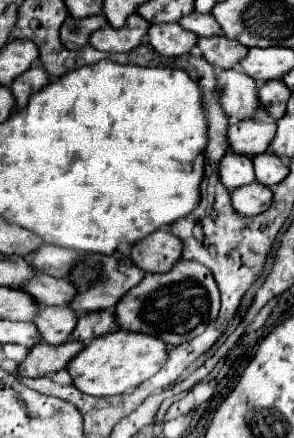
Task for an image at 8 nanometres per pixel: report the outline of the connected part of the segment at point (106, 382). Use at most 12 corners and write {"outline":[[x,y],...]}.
{"outline":[[113,331],[69,361],[93,397],[133,391],[167,359],[151,335]]}

